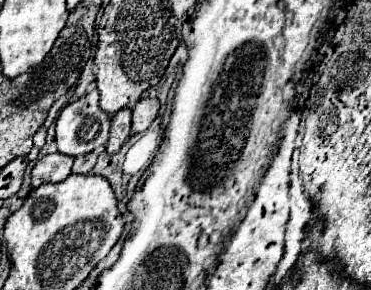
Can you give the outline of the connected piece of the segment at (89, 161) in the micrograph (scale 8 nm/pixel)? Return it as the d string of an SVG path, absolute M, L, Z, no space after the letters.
M93 151L93 153L87 153L87 155L75 157L73 173L91 173L93 165L97 163L97 153L99 153L99 151Z

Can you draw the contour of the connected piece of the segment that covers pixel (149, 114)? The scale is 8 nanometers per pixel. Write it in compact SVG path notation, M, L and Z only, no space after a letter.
M141 97L135 107L133 107L133 125L131 131L133 133L143 133L149 129L149 125L153 123L153 119L159 113L159 101L151 99L151 97Z

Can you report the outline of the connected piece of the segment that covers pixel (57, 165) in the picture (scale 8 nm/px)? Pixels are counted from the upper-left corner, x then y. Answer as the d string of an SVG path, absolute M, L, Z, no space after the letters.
M61 153L45 155L31 169L31 187L37 189L43 183L65 181L67 175L71 173L71 165L73 165L73 159L69 155L67 157Z

